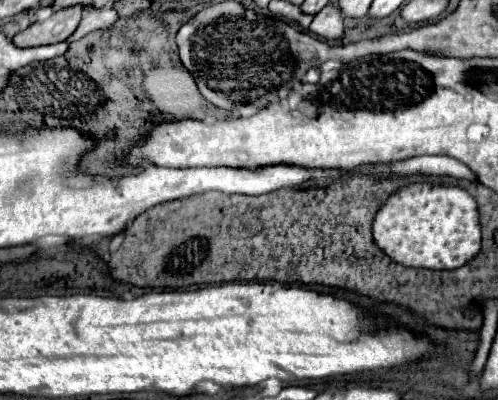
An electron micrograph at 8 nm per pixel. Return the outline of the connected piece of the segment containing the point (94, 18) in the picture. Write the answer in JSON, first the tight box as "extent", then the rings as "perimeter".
{"extent":[68,8,118,42],"perimeter":[[[104,8],[104,10],[84,10],[82,14],[82,22],[80,26],[76,28],[76,32],[68,38],[68,42],[74,42],[74,40],[80,40],[82,36],[86,36],[88,32],[92,30],[98,30],[98,28],[108,28],[110,24],[114,24],[114,20],[118,18],[116,10],[114,8]]]}

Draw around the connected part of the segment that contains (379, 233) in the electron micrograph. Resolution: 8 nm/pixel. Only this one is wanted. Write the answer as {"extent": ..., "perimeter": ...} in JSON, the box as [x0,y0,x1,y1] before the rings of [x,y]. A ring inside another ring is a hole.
{"extent":[372,184,480,270],"perimeter":[[[410,184],[388,198],[372,226],[376,244],[396,262],[414,268],[452,270],[480,250],[476,200],[460,188],[440,184]]]}

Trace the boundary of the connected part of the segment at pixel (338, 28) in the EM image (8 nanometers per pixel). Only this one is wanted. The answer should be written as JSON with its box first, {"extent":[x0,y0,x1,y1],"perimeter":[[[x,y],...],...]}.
{"extent":[308,4,344,38],"perimeter":[[[328,4],[324,6],[312,20],[310,28],[308,28],[312,34],[318,34],[318,36],[324,36],[324,38],[340,38],[342,32],[344,32],[344,24],[342,24],[342,14],[340,14],[340,8],[334,6],[334,4]]]}

